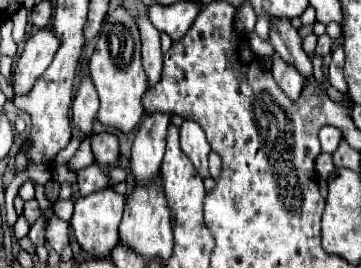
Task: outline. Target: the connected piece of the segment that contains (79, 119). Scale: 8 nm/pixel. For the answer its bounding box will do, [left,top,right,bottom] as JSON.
[73,78,99,134]

